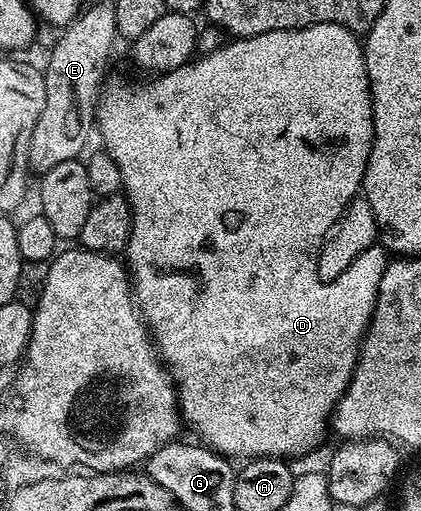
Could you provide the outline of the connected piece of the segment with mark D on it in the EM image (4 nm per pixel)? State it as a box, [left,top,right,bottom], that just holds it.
[96,24,388,458]

